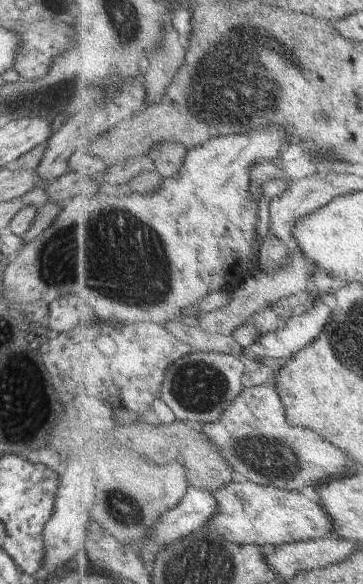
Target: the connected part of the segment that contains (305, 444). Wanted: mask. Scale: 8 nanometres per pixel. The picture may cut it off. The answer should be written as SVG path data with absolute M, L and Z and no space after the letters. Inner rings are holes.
M272 381L247 387L216 421L203 424L204 433L229 460L235 477L284 490L311 492L321 482L345 471L345 453L313 431L288 423L283 400Z

